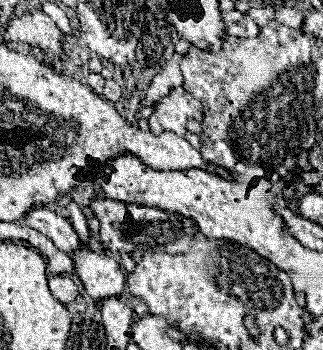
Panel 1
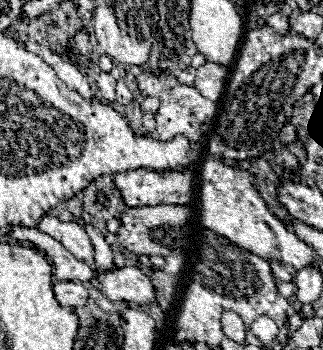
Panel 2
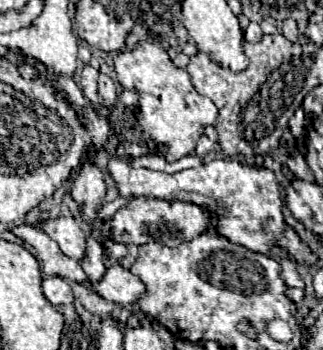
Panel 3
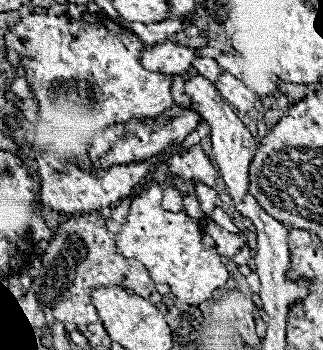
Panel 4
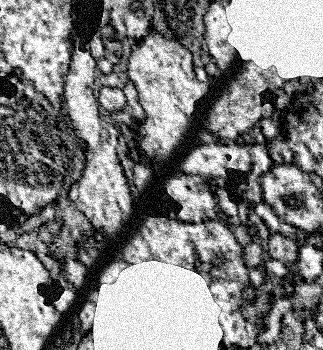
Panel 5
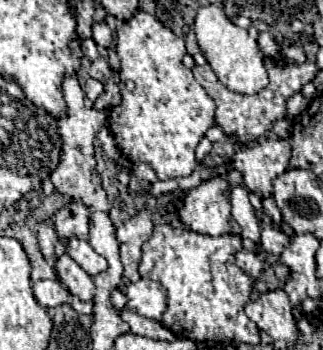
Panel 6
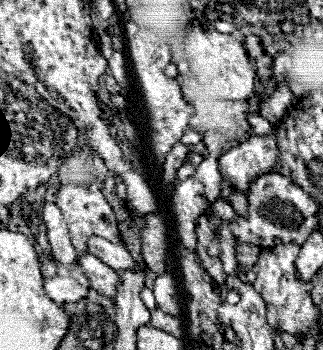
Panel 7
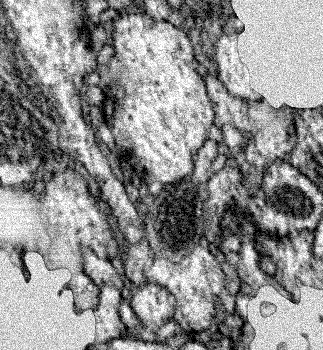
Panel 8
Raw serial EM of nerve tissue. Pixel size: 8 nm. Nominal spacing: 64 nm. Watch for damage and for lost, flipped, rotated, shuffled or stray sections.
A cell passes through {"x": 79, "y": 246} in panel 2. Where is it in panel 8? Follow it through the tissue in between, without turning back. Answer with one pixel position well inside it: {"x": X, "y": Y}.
{"x": 104, "y": 274}

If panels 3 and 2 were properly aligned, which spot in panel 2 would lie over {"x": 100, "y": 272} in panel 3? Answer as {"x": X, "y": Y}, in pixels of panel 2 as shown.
{"x": 116, "y": 276}

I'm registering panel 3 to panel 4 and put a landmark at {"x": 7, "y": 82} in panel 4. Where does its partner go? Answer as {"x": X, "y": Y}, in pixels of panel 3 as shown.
{"x": 300, "y": 296}

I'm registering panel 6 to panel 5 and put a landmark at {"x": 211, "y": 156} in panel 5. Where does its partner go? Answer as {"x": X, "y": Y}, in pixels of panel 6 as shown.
{"x": 232, "y": 166}

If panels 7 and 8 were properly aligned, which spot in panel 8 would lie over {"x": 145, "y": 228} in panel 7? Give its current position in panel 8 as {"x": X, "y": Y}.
{"x": 126, "y": 237}

